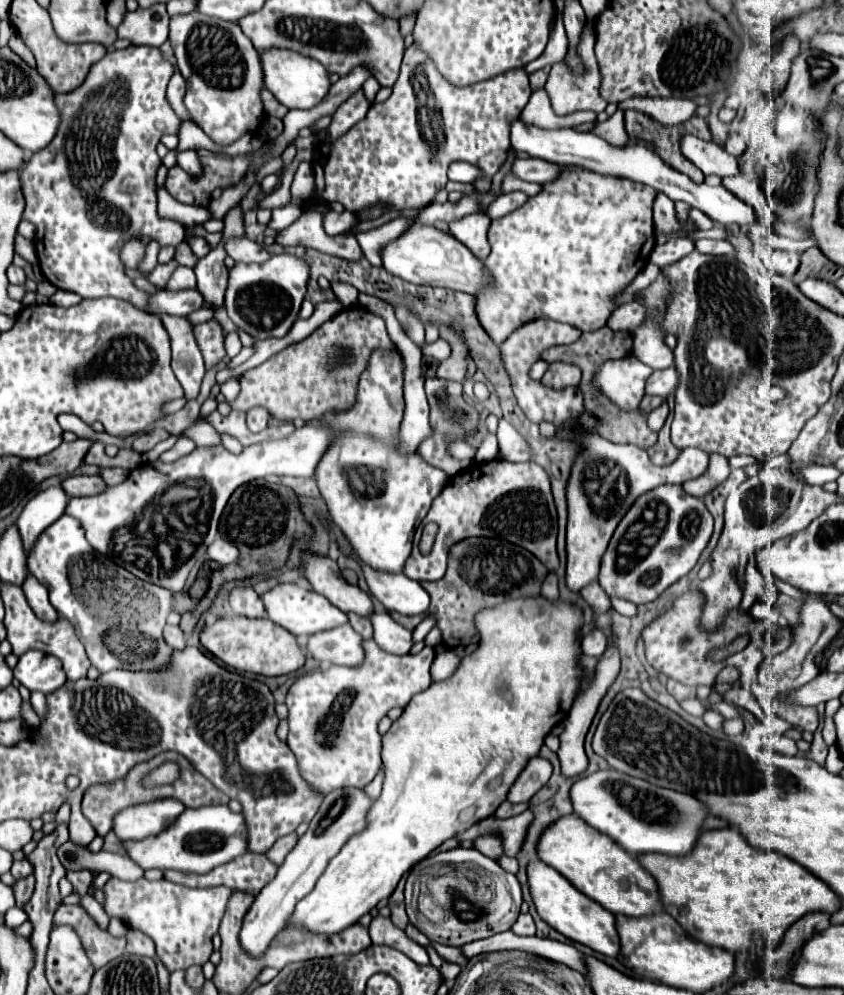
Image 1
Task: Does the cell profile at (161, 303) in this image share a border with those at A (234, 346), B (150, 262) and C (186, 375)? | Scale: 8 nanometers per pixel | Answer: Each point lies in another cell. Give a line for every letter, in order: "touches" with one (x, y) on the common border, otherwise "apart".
A: apart
B: apart
C: touches (171, 314)

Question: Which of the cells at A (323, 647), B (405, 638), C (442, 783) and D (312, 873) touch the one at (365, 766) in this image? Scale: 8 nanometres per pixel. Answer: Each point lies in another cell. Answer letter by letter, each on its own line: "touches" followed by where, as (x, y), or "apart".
A: touches (364, 657)
B: touches (387, 651)
C: touches (417, 693)
D: touches (344, 786)

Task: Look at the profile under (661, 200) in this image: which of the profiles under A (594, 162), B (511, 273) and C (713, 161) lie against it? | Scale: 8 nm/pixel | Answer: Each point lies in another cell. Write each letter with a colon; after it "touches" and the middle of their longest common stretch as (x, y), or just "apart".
A: touches (666, 195)
B: touches (652, 211)
C: apart

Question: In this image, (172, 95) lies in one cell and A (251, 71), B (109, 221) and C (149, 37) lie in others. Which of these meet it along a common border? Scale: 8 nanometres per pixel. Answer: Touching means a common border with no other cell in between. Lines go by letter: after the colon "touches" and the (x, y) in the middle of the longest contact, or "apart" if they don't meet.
A: touches (185, 92)
B: touches (167, 99)
C: apart

